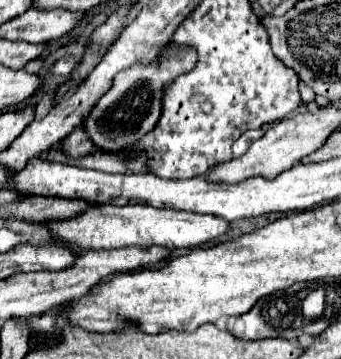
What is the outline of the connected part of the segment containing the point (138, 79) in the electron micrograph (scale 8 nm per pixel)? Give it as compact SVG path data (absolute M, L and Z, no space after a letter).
M166 43L162 47L162 53L154 61L146 65L136 63L120 71L112 79L112 87L98 99L88 119L84 119L82 123L94 147L106 153L120 153L120 151L132 149L144 135L148 135L148 131L152 131L152 127L156 127L162 115L164 87L170 85L178 75L192 71L192 65L196 65L196 61L198 61L198 53L194 47Z

